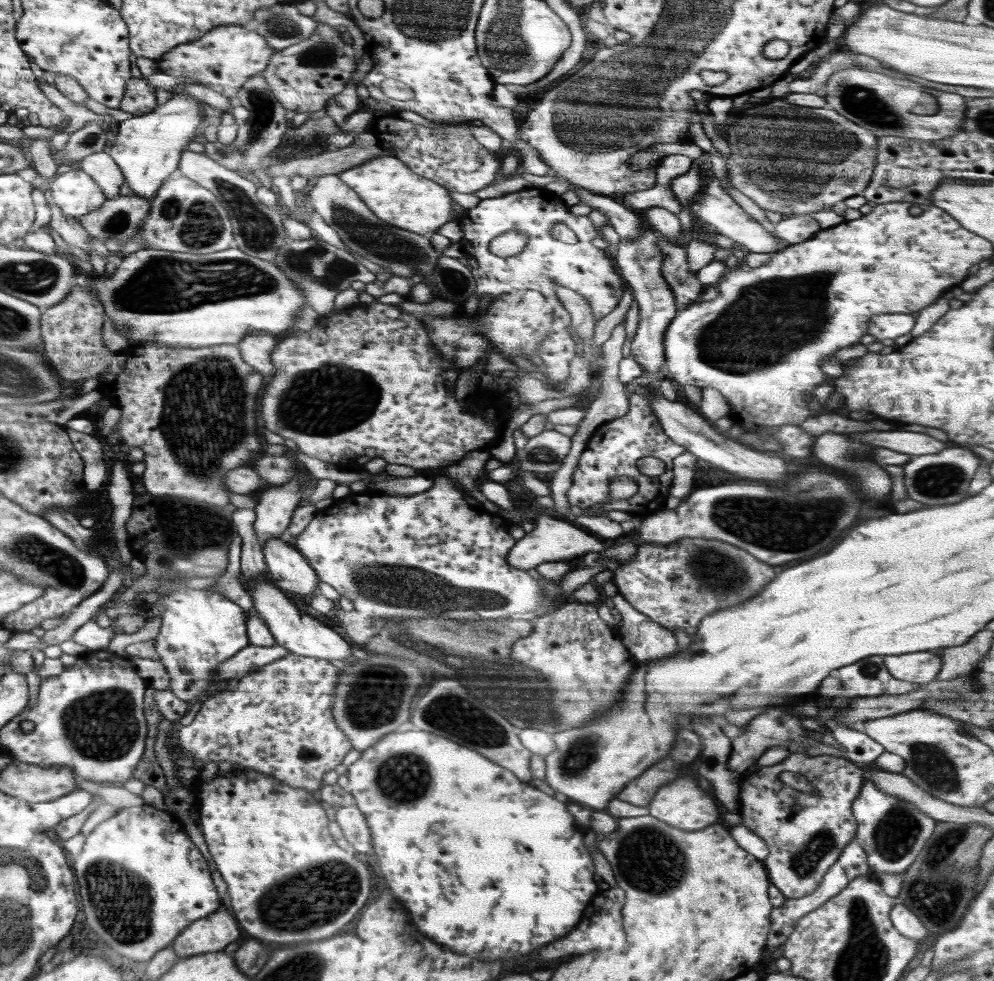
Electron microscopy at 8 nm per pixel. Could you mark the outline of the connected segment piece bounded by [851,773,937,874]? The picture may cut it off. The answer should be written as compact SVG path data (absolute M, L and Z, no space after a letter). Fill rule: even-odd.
M865 775L859 795L851 809L857 822L856 840L867 854L867 863L876 874L903 873L915 861L927 840L932 836L937 820L917 806L882 792Z

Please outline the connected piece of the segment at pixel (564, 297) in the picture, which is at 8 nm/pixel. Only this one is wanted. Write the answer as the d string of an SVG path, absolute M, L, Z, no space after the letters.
M569 288L556 289L556 294L560 298L563 307L568 310L571 316L571 328L578 333L579 344L587 343L592 338L595 329L595 318L589 306L588 299L579 295L576 291Z

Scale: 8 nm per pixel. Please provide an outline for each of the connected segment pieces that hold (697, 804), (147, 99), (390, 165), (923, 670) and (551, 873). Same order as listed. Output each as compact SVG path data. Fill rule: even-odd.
M682 776L660 788L648 806L650 814L680 830L700 830L718 820L714 800L698 788L692 776Z
M132 77L127 83L126 94L118 109L137 116L150 113L156 107L156 90L146 79Z
M392 155L372 158L366 164L354 166L337 176L357 192L366 207L380 220L416 234L434 232L458 216L452 209L454 201L447 188L415 174Z
M910 652L900 656L886 656L884 664L894 678L922 684L936 678L936 674L940 672L942 660L930 652Z
M414 726L406 732L394 731L383 736L361 754L358 760L346 766L349 780L346 788L367 820L372 835L373 851L378 858L377 862L386 878L388 888L396 898L402 898L404 906L412 912L410 918L414 926L422 934L426 934L426 938L438 942L440 946L446 946L456 954L470 956L472 960L510 960L524 956L526 952L530 954L532 950L544 944L561 939L579 923L583 910L599 889L594 881L596 872L591 852L582 844L583 834L580 834L580 830L574 826L574 818L572 814L566 812L566 806L562 802L544 796L546 794L535 787L526 787L526 784L520 782L512 772L486 760L478 752L472 752L470 748L458 746L456 742L444 740L440 736L432 736L430 732L422 732Z

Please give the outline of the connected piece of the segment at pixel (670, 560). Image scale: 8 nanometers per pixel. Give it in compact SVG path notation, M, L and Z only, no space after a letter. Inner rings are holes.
M686 538L670 544L654 546L648 542L640 546L634 560L618 565L612 581L636 611L670 631L680 628L692 636L706 616L756 596L772 578L776 578L772 566L732 544Z

